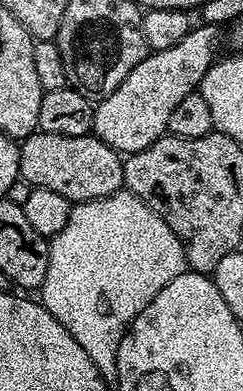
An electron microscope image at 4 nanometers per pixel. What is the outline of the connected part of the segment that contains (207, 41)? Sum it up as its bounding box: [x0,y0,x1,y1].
[91,23,222,157]

